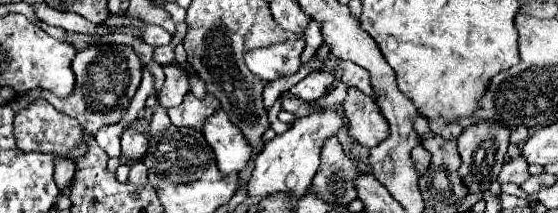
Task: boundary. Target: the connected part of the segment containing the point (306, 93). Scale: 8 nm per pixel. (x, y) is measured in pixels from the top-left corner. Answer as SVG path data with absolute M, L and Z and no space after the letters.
M318 71L318 73L310 73L308 77L304 77L298 85L294 85L290 89L290 93L296 93L296 97L300 97L302 101L316 101L318 97L326 95L330 91L334 83L334 77L326 71Z

